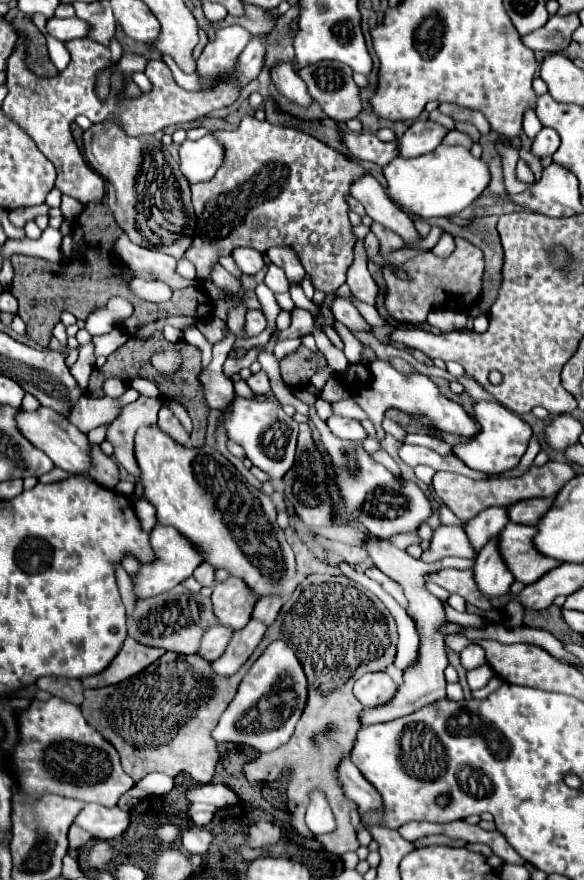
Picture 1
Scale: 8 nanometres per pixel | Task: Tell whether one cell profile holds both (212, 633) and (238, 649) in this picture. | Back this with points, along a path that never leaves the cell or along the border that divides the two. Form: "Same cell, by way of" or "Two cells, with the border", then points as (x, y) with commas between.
Two cells, with the border (211, 662), (217, 660), (217, 658), (220, 658), (225, 653), (226, 647), (230, 644), (230, 639), (233, 637), (233, 634), (236, 631)

